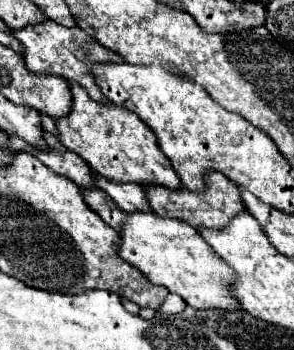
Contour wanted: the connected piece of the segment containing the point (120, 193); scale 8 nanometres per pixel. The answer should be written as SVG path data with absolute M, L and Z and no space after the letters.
M94 175L94 181L100 189L104 189L112 201L124 211L124 213L132 213L132 211L150 211L146 195L142 191L142 187L138 183L116 183L110 179L104 179L102 175Z

